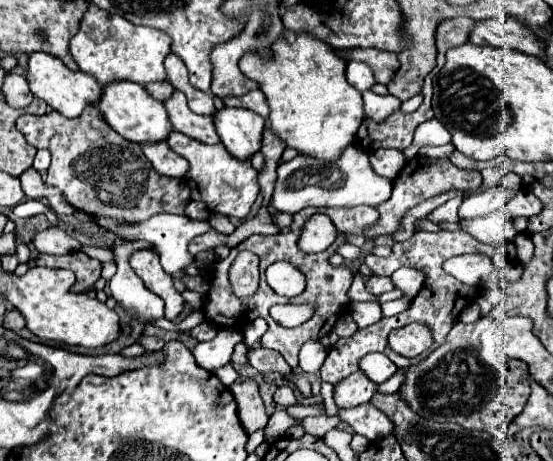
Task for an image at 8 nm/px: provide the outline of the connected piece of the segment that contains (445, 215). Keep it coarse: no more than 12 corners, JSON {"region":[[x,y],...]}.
{"region":[[454,197],[428,215],[430,221],[458,221],[464,197]]}

